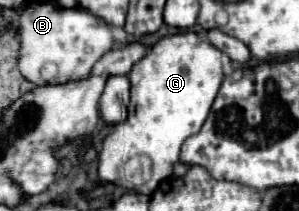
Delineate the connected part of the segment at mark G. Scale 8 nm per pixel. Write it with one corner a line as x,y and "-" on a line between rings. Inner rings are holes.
180,33
160,39
146,59
134,63
130,71
130,105
128,119
112,125
112,131
102,143
98,155
98,175
102,181
134,189
144,195
152,195
156,187
172,173
172,165
178,161
182,143
196,135
208,117
214,97
222,85
222,53
196,33
-
134,155
150,157
150,175
142,185
134,185
126,179
126,163

